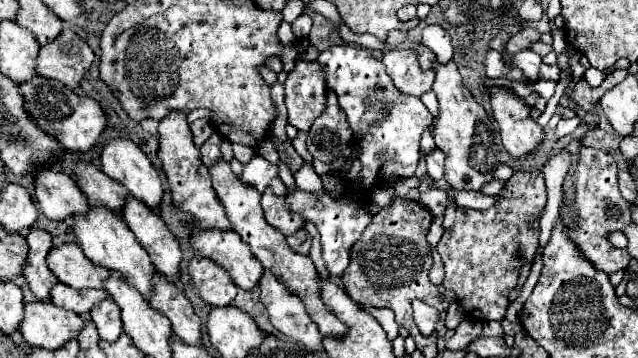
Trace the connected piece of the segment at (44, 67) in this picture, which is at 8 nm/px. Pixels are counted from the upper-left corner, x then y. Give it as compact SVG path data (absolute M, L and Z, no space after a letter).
M64 27L62 33L50 43L40 47L36 59L36 73L56 79L70 89L76 89L94 59L92 49L72 29Z

